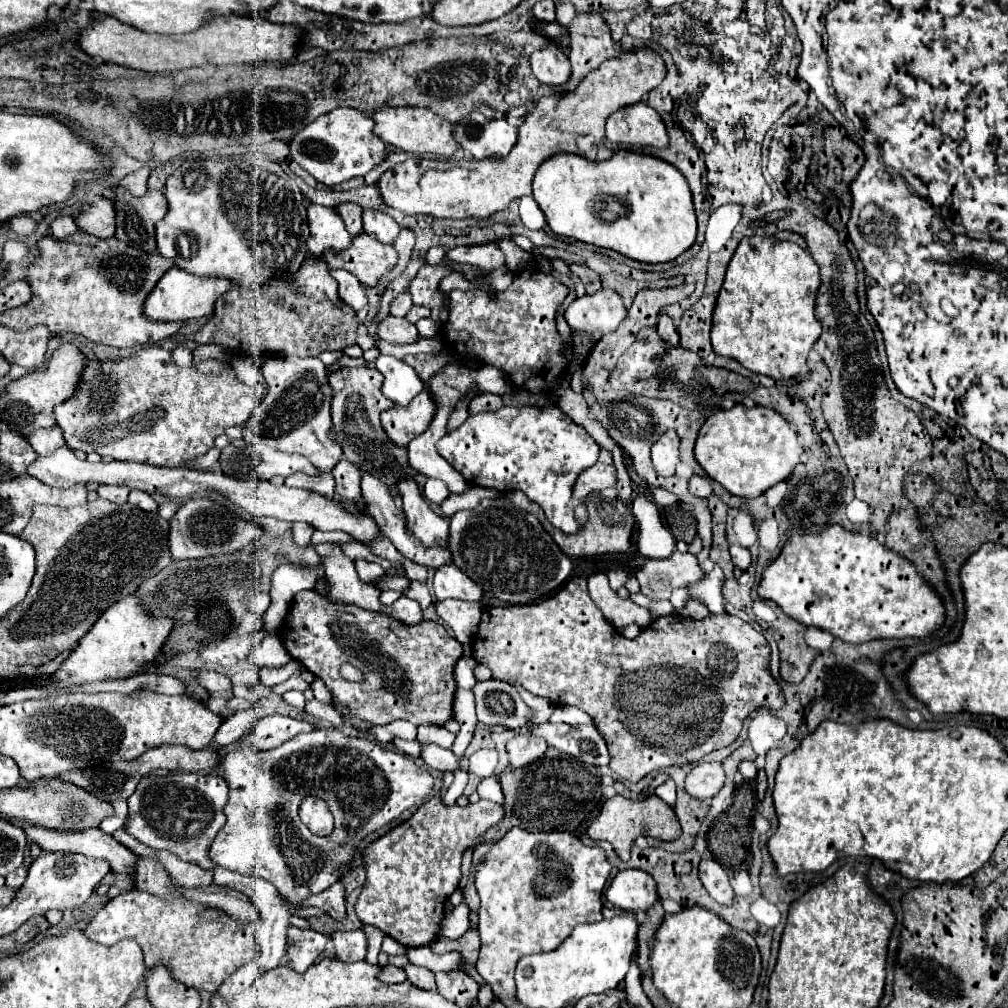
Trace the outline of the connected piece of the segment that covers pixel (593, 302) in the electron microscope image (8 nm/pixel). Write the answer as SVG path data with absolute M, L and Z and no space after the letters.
M599 290L593 296L577 298L563 312L569 328L581 336L599 340L605 334L617 330L627 316L623 300L613 290Z

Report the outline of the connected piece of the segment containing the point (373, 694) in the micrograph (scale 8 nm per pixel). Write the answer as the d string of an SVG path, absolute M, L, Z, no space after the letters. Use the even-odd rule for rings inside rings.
M307 590L299 592L297 600L293 602L293 608L285 618L281 640L285 642L285 648L295 660L299 660L309 672L321 678L325 686L329 686L329 692L333 694L333 708L343 718L347 718L351 726L359 732L365 732L373 726L389 724L393 720L407 720L415 726L445 726L445 722L453 716L453 694L457 690L453 668L455 662L463 656L463 648L437 622L423 620L407 628L405 624L385 614L369 612L357 606L337 604L327 596L319 596L315 590ZM345 662L353 664L363 672L361 682L349 682L341 676L339 668Z

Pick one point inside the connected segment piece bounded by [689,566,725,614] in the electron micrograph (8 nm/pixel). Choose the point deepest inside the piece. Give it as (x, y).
(708, 590)

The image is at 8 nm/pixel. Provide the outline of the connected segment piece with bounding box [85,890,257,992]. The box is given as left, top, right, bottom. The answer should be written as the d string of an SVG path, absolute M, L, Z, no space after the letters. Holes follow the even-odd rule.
M137 890L123 892L111 898L85 928L87 938L97 944L115 944L123 938L133 938L145 956L145 966L153 968L159 960L165 962L179 982L191 988L215 992L225 978L229 978L237 968L251 962L255 952L255 922L239 922L227 914L219 916L215 922L199 922L201 904L193 904L185 898L175 902L165 902L157 896L143 894ZM187 910L191 910L191 922L187 922Z

